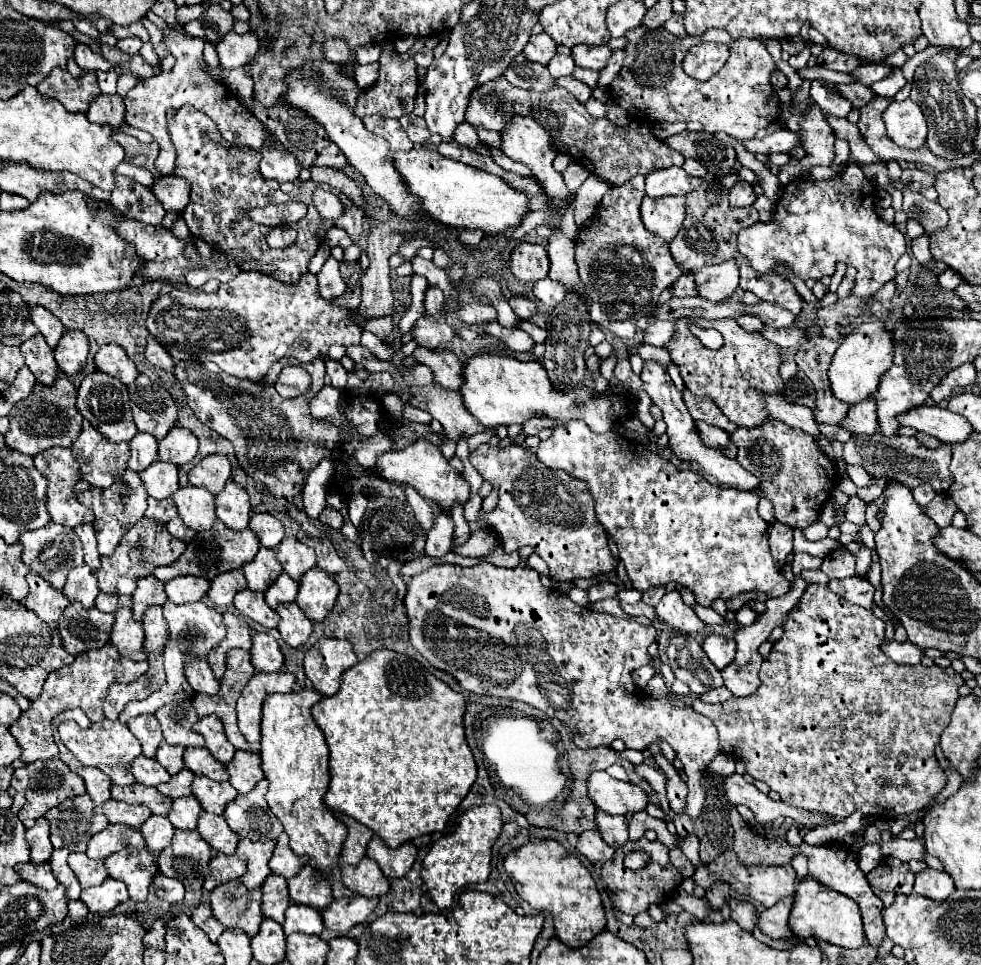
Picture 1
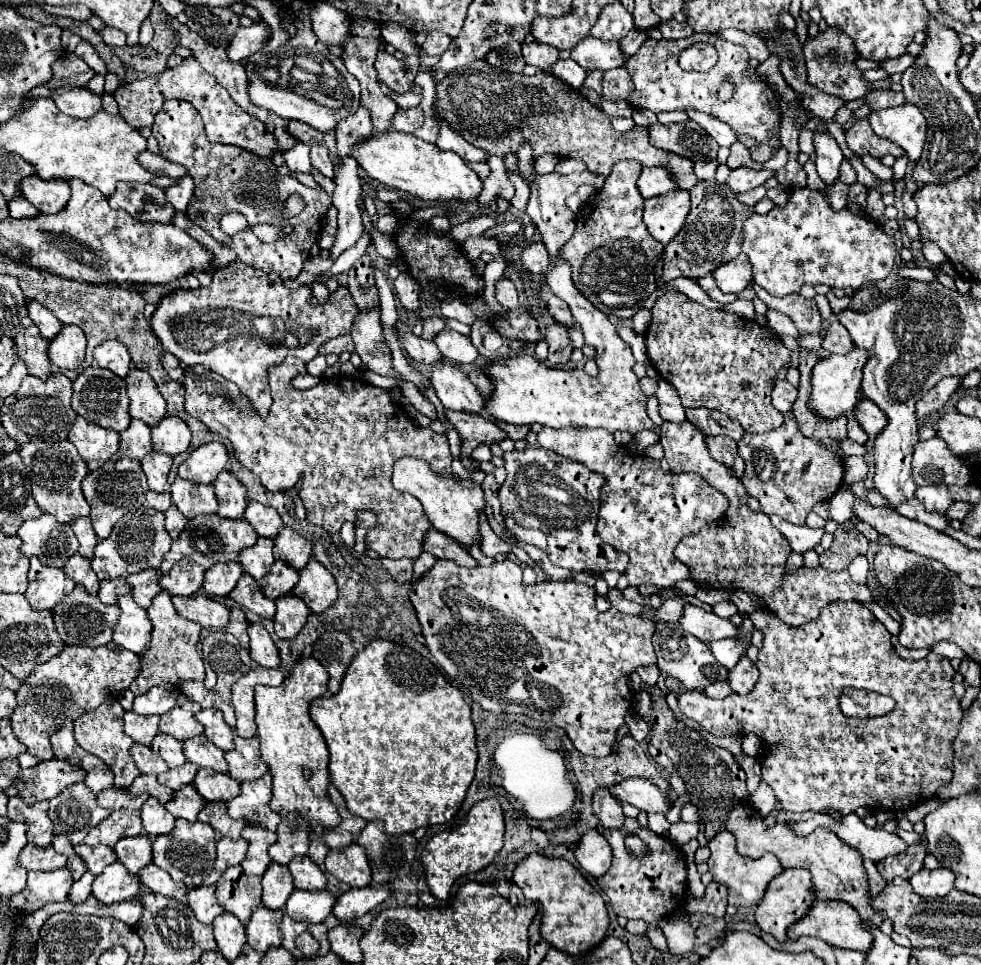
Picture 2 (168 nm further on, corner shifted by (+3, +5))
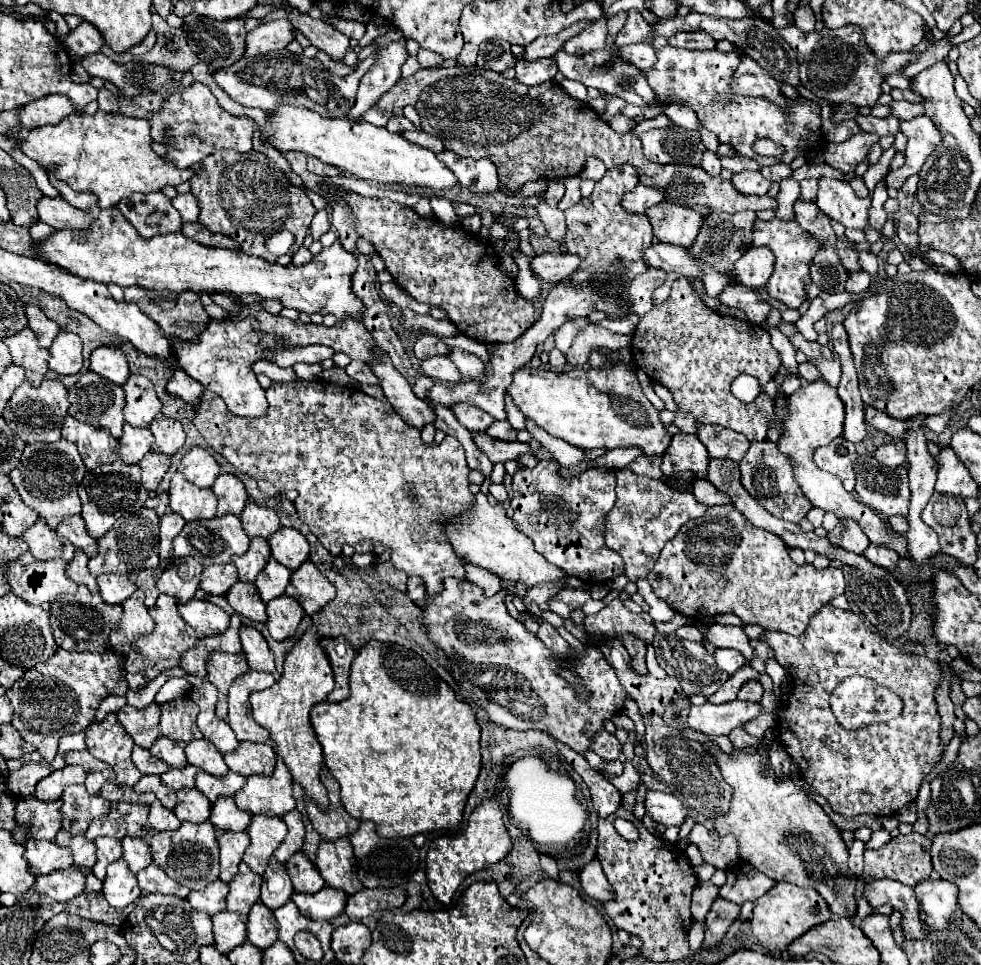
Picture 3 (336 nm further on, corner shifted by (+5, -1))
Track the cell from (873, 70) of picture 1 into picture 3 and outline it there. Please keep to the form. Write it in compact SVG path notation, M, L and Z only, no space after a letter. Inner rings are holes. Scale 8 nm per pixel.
M944 36L942 40L938 40L936 44L932 44L926 52L922 52L920 58L918 58L910 68L904 68L902 74L904 74L906 78L914 78L914 76L918 76L918 74L920 74L922 70L926 70L930 64L936 64L938 60L946 60L950 48L952 48L950 36Z

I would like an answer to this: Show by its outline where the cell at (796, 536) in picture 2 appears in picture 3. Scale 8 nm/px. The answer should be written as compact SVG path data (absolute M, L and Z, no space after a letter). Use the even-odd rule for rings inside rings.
M698 480L698 484L694 484L692 494L704 506L720 506L720 504L730 504L732 502L728 496L722 496L722 492L714 492L714 486L708 480Z

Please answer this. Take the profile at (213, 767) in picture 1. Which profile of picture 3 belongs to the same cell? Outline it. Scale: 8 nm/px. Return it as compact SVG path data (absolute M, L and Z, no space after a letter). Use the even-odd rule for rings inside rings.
M204 738L188 742L186 758L192 766L198 766L200 770L204 770L212 776L222 776L228 770L220 750L210 740L204 740Z

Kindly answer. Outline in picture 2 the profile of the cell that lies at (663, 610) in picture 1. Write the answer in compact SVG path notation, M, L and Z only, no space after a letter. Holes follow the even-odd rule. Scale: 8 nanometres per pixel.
M684 602L682 616L678 622L686 632L694 634L702 642L722 640L722 638L736 638L738 630L730 620L718 618L714 612L708 612L700 606L694 606L690 602Z

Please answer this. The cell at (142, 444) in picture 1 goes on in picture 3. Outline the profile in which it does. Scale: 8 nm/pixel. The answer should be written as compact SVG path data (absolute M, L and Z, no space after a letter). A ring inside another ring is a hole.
M124 424L124 436L120 438L120 458L126 464L138 464L152 446L152 432L150 428L136 428Z

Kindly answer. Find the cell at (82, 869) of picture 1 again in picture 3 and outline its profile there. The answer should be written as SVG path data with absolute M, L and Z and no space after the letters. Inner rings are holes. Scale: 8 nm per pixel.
M98 838L98 840L94 840L94 844L98 848L98 852L96 852L98 860L96 860L96 866L92 868L92 872L98 880L104 880L108 864L116 862L122 856L122 842L116 838Z

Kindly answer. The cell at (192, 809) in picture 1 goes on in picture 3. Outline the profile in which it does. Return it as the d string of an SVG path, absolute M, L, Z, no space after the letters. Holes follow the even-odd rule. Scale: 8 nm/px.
M196 788L178 792L178 804L174 808L174 814L178 820L182 820L182 822L206 822L210 818L210 810L212 810L212 804Z

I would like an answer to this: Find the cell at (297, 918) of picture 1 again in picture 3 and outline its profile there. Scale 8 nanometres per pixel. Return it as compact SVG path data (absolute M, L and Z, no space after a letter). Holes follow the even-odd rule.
M322 888L316 894L292 894L292 902L298 906L298 910L312 920L332 920L338 916L346 906L348 894L336 888Z

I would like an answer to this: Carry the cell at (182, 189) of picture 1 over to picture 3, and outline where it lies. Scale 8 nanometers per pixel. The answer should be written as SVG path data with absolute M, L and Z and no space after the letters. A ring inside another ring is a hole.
M188 192L188 194L178 194L178 196L172 200L172 206L180 212L180 216L182 216L184 222L196 222L196 220L198 220L200 208L198 208L196 198L194 198L190 192Z

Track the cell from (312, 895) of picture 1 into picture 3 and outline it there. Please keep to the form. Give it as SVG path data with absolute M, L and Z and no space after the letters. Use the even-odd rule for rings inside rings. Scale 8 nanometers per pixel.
M296 852L286 864L286 872L292 880L294 892L304 892L304 894L316 894L324 886L324 878L316 872L316 866L308 860L304 852Z

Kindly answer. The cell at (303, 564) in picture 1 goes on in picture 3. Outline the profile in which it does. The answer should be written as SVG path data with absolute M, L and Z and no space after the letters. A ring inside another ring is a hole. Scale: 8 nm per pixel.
M280 528L268 542L272 548L272 558L288 570L296 570L310 556L308 540L296 528Z

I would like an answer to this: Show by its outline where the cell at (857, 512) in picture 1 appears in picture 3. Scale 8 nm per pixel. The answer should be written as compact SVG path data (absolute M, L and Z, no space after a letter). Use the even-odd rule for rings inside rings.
M870 544L870 546L866 548L864 556L870 558L874 564L880 564L880 566L890 568L890 570L898 568L898 560L900 560L900 556L894 554L894 550L890 550L890 548L886 548L886 546L878 546L878 544Z

